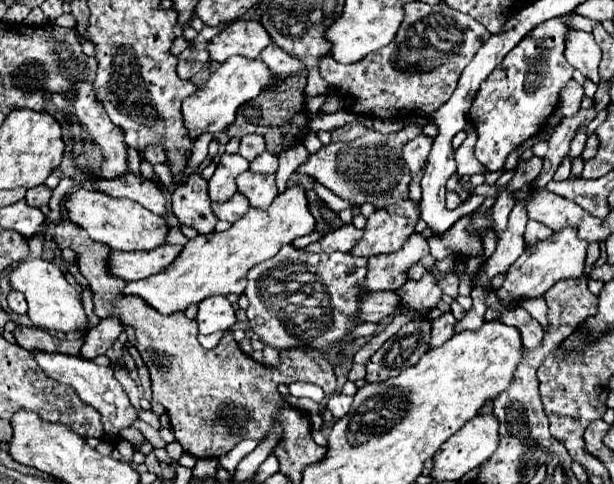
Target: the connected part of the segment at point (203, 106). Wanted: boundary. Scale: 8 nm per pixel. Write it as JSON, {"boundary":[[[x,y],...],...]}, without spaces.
{"boundary":[[[241,55],[229,57],[205,83],[203,89],[199,89],[199,93],[195,93],[193,97],[189,97],[183,103],[183,117],[185,117],[185,125],[191,133],[191,137],[199,137],[205,131],[217,133],[217,131],[225,131],[233,119],[235,119],[235,111],[251,101],[253,97],[257,97],[257,93],[261,93],[263,89],[271,87],[277,83],[277,73],[271,71],[261,59],[247,59]]]}

